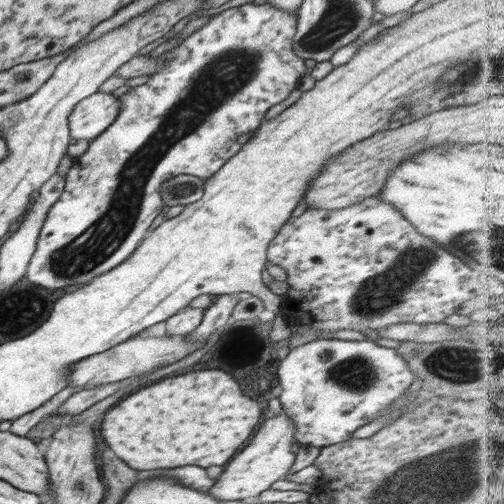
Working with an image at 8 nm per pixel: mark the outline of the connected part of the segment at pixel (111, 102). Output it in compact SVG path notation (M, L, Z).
M97 91L81 100L69 116L72 141L91 141L104 132L120 112L119 98L112 92Z

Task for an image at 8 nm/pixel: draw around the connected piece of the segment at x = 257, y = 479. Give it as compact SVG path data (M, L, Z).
M280 412L274 418L268 418L264 422L264 428L260 426L256 436L248 442L248 446L230 460L228 472L224 470L214 488L210 490L212 496L220 500L244 500L249 496L258 496L264 490L268 490L276 480L288 475L292 468L298 448L301 447L296 438L294 438L294 421L288 418L288 414Z

